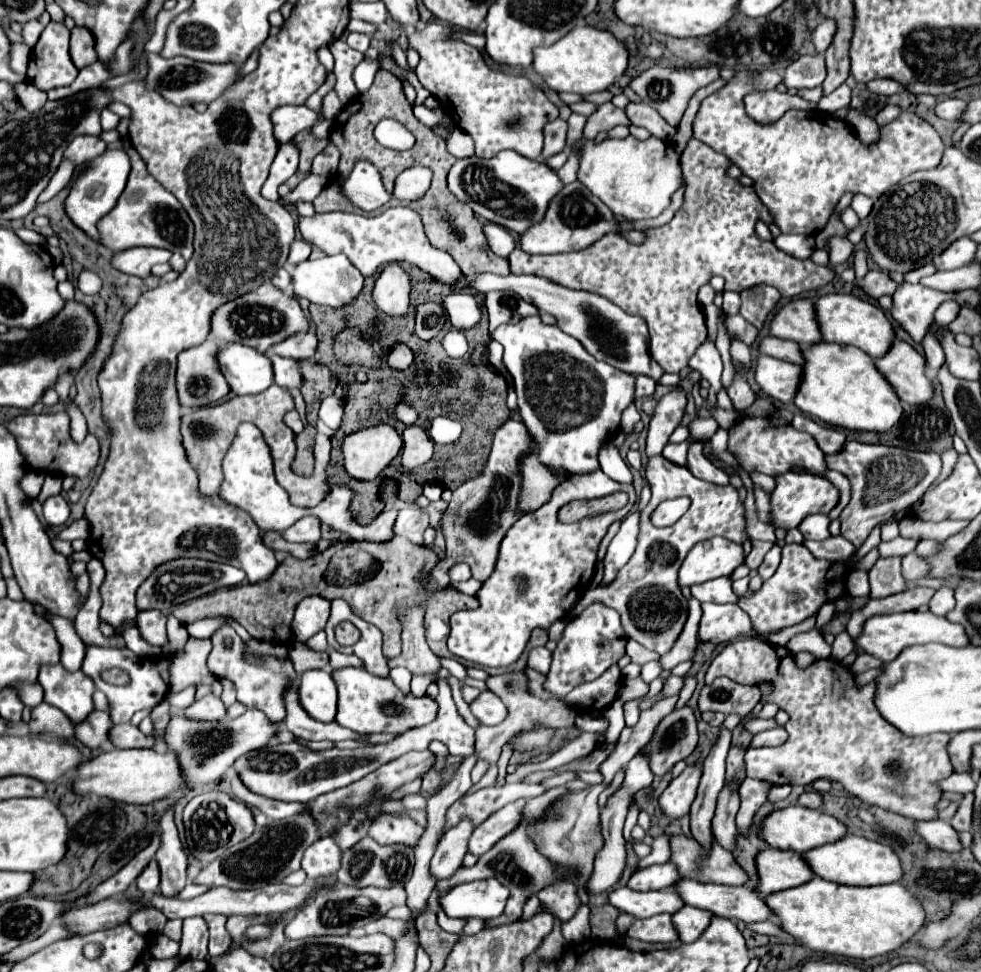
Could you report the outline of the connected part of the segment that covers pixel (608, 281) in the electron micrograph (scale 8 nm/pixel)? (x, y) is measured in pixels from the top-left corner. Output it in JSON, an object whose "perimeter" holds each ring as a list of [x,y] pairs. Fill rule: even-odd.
{"perimeter":[[[691,139],[681,153],[681,167],[683,177],[687,181],[685,189],[685,203],[675,213],[675,217],[657,229],[647,229],[647,241],[643,245],[627,243],[619,233],[607,233],[591,247],[573,251],[573,253],[559,253],[559,255],[529,255],[519,247],[509,255],[509,265],[513,275],[539,275],[559,283],[561,287],[571,287],[573,291],[591,291],[603,295],[611,303],[619,305],[623,311],[631,315],[639,315],[647,321],[649,327],[649,353],[653,359],[663,367],[667,373],[679,373],[681,369],[689,367],[689,359],[693,357],[695,349],[705,341],[707,327],[703,319],[703,311],[697,303],[697,289],[705,285],[713,275],[721,275],[725,285],[737,285],[737,291],[749,289],[753,285],[765,283],[779,289],[783,297],[797,297],[803,291],[813,291],[827,285],[835,271],[829,267],[819,267],[811,261],[795,259],[781,249],[777,249],[769,241],[761,241],[755,233],[755,221],[771,221],[767,209],[755,195],[751,187],[741,187],[737,179],[725,177],[725,169],[729,167],[729,159],[717,151],[711,151],[705,143]]]}

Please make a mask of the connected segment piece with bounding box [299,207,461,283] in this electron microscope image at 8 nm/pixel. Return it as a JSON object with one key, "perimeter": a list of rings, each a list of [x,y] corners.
{"perimeter":[[[409,207],[387,209],[377,217],[363,217],[357,213],[341,213],[341,211],[315,213],[313,217],[301,217],[299,229],[307,243],[319,247],[327,255],[335,255],[335,253],[347,255],[349,261],[365,277],[373,275],[383,263],[393,263],[393,261],[407,261],[443,283],[451,283],[455,277],[461,275],[461,269],[457,267],[457,263],[449,253],[431,247],[423,231],[419,213],[415,213]]]}

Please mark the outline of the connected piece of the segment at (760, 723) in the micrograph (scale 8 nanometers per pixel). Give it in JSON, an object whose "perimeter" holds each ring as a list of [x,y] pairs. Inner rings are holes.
{"perimeter":[[[751,719],[747,723],[747,729],[751,733],[761,733],[761,731],[767,731],[767,729],[775,729],[775,727],[781,727],[775,719]]]}

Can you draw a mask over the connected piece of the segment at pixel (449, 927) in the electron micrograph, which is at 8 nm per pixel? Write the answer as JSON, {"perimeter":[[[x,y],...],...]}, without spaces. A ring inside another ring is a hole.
{"perimeter":[[[439,911],[437,917],[439,917],[439,925],[445,931],[449,931],[449,933],[461,933],[463,927],[465,927],[465,923],[467,923],[467,919],[451,919],[451,917],[447,917],[445,911]]]}

